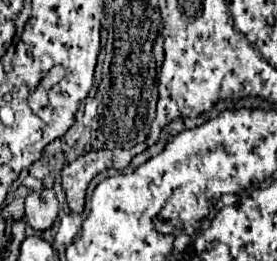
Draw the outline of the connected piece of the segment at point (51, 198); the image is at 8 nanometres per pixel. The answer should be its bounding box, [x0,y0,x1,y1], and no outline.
[25,189,57,231]

